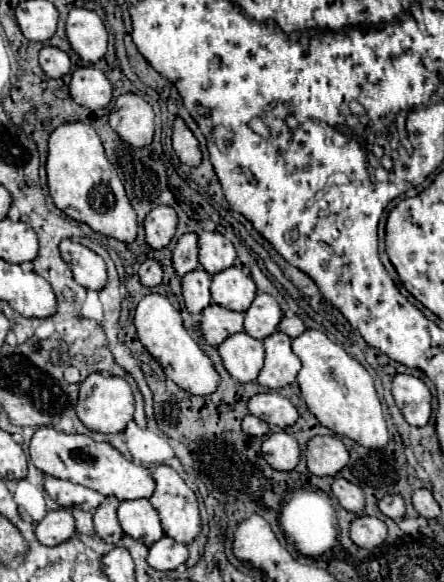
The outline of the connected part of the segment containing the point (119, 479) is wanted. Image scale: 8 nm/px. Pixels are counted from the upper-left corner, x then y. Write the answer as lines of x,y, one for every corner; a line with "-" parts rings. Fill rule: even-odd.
37,428
29,442
29,456
31,456
31,462
43,474
87,486
103,496
133,500
133,498
149,498
155,490
155,480
151,478
149,468
127,460
111,444
95,442
89,436
65,434
53,428

